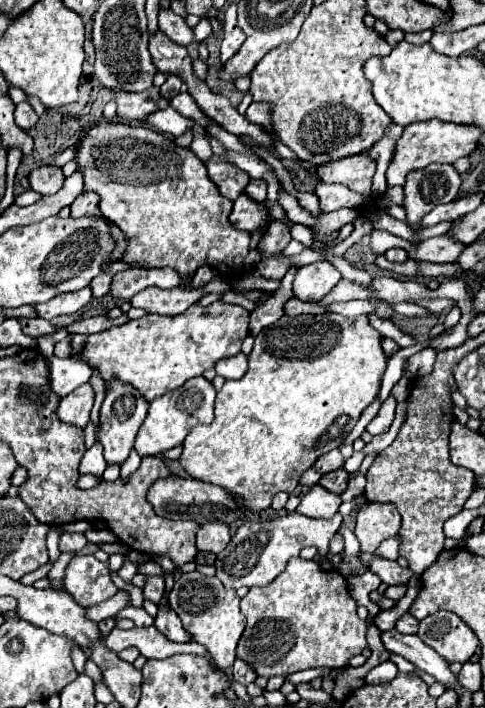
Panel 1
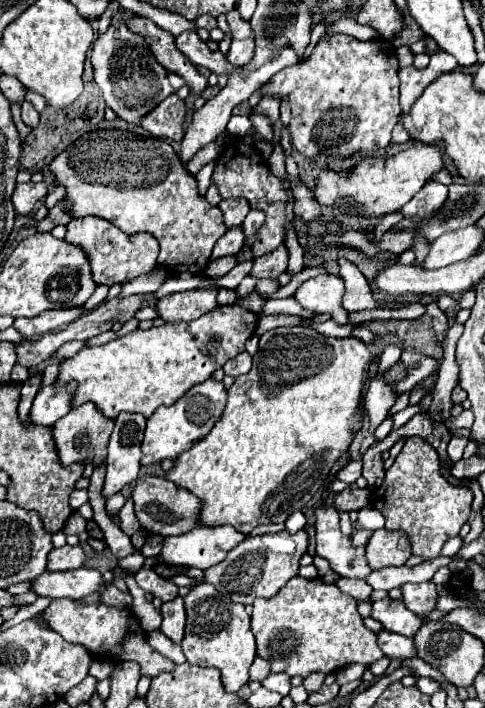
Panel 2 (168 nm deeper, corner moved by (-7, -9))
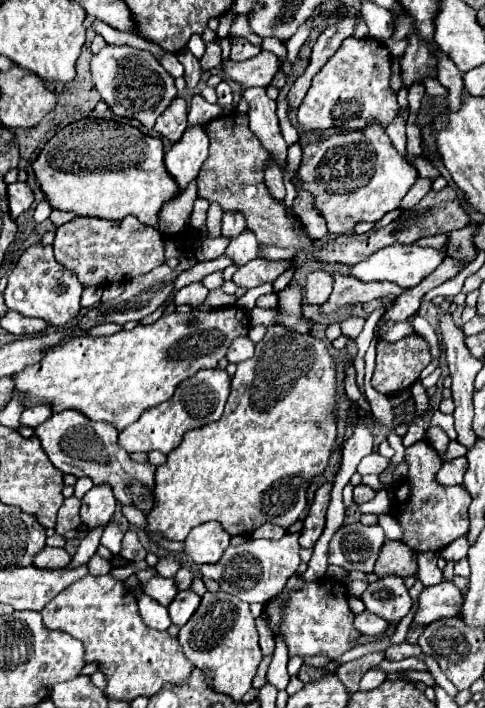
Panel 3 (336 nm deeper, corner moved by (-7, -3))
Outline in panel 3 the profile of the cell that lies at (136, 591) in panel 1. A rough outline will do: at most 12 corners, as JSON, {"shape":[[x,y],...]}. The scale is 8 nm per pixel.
{"shape":[[98,554],[86,566],[92,576],[108,574],[112,564]]}

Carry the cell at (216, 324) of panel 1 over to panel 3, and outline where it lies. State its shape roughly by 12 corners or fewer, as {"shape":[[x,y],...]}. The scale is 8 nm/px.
{"shape":[[240,308],[82,334],[14,374],[50,404],[124,430],[216,368]]}

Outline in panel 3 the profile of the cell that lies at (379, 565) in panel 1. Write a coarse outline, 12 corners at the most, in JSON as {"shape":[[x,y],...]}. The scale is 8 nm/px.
{"shape":[[452,582],[422,590],[414,624],[454,618],[462,594]]}

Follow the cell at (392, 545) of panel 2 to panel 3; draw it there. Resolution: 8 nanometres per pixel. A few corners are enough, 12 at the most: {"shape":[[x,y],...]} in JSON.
{"shape":[[390,540],[374,566],[378,578],[416,576],[418,554]]}

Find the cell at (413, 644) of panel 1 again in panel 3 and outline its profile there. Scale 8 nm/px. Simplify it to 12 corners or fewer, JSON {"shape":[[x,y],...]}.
{"shape":[[364,610],[354,616],[360,634],[376,636],[386,630],[386,620]]}

